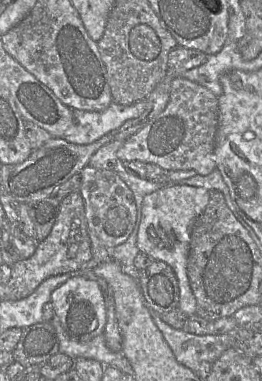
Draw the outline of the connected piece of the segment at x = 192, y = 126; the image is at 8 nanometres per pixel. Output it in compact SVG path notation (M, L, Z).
M182 77L171 81L170 98L165 109L143 129L128 137L117 151L120 161L139 160L153 163L164 170L194 170L199 175L208 175L216 169L215 146L219 125L218 97L206 87Z

